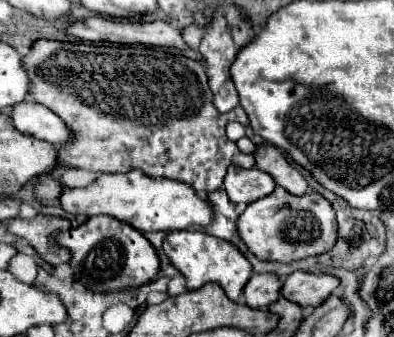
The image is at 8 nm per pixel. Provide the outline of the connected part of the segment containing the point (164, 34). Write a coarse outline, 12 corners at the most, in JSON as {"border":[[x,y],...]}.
{"border":[[69,22],[81,40],[187,50],[169,22]]}

